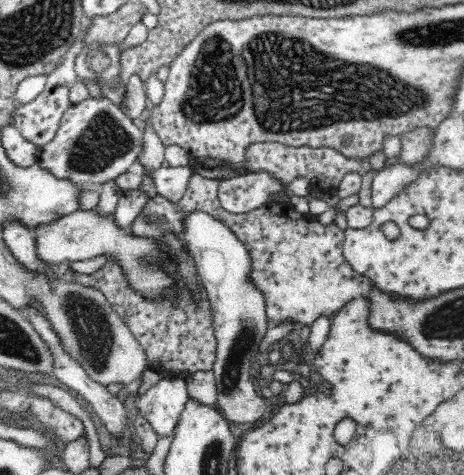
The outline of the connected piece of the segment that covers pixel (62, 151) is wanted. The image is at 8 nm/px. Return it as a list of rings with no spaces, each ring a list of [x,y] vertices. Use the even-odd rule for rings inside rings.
[[[90,96],[68,107],[54,140],[40,148],[37,162],[56,177],[69,178],[75,183],[105,183],[124,174],[139,158],[143,149],[142,133],[112,100]]]

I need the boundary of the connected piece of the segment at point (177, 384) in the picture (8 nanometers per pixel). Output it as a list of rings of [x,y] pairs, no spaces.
[[[166,376],[160,382],[150,387],[150,390],[147,390],[146,394],[142,394],[140,398],[136,397],[136,407],[140,409],[140,413],[148,419],[152,428],[162,437],[173,432],[187,398],[188,393],[186,392],[184,380],[182,378]]]

